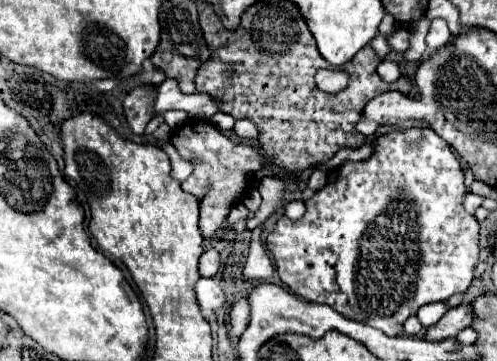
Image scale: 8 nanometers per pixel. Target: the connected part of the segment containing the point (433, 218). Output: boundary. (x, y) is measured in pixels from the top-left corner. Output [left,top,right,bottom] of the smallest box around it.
[267,128,479,336]

